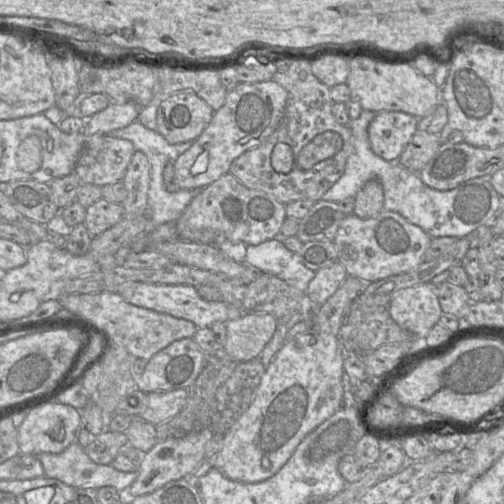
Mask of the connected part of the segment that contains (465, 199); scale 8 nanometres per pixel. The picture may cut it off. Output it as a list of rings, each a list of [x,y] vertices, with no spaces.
[[[363,110],[357,119],[347,125],[351,131],[350,153],[340,179],[323,194],[324,201],[339,202],[355,197],[359,190],[370,180],[377,180],[384,193],[383,209],[399,213],[410,223],[420,227],[432,238],[462,238],[482,226],[490,226],[499,215],[500,196],[490,183],[491,176],[473,178],[458,187],[439,191],[426,186],[419,172],[408,170],[396,162],[388,162],[377,156],[371,149],[368,127],[377,112]]]

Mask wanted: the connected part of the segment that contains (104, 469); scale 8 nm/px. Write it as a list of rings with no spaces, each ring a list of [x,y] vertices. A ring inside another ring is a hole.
[[[77,442],[70,444],[61,453],[41,453],[36,456],[44,469],[44,476],[59,480],[76,489],[78,488],[101,488],[104,486],[113,487],[121,492],[130,487],[136,480],[137,472],[122,472],[109,465],[94,463],[84,449]]]

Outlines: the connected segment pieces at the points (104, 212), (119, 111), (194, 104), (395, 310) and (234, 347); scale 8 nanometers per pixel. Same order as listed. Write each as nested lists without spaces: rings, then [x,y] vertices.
[[[101,198],[86,208],[84,224],[92,236],[101,234],[117,224],[124,217],[121,204]]]
[[[111,102],[104,110],[86,119],[82,132],[85,137],[109,134],[137,121],[140,108],[132,102]]]
[[[178,91],[157,103],[157,131],[170,144],[195,141],[214,111],[193,91]]]
[[[430,282],[398,290],[388,310],[392,319],[417,339],[425,339],[443,314],[436,285]]]
[[[244,313],[226,323],[223,350],[238,362],[257,358],[272,339],[278,320],[268,313]]]

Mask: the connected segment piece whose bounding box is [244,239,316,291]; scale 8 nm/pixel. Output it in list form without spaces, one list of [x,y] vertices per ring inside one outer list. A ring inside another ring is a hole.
[[[277,239],[247,245],[244,262],[256,271],[273,274],[302,291],[307,290],[316,274],[301,262],[298,254],[287,249]]]

